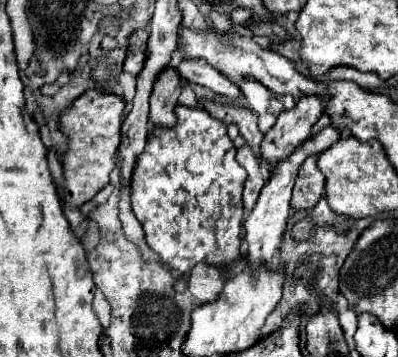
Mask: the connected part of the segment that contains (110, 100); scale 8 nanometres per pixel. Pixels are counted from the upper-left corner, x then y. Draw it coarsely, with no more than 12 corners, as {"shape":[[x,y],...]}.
{"shape":[[87,90],[59,114],[63,204],[115,168],[125,100]]}

